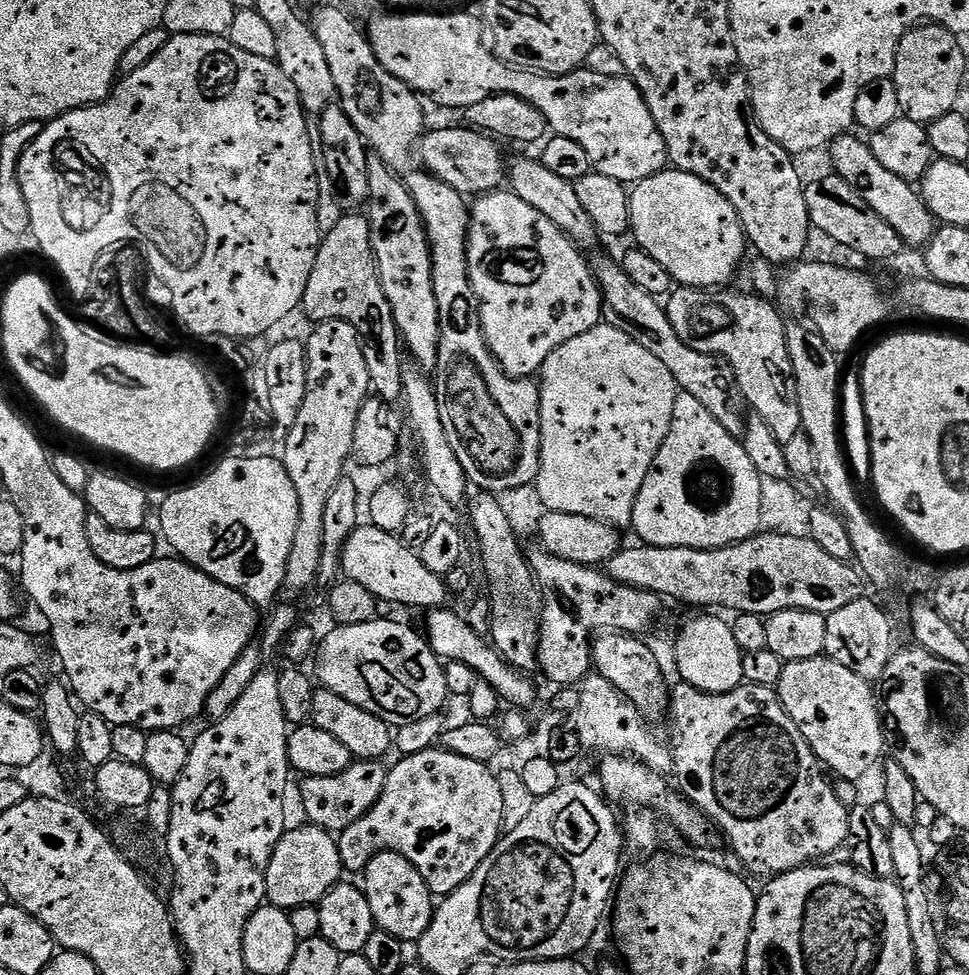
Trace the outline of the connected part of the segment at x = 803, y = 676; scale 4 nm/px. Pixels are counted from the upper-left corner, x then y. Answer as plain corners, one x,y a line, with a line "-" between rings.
818,655
813,660
789,660
782,670
778,695
780,705
786,710
786,714
790,714
794,726
802,730
802,738
806,738
806,742
812,747
812,753
825,769
833,768
844,780
860,780
876,763
881,763
880,755
884,748
886,752
886,737
878,696
873,685
858,678
854,670
846,670
846,666
823,655

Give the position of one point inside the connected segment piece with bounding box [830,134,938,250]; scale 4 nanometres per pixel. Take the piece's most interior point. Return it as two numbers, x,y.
894,200

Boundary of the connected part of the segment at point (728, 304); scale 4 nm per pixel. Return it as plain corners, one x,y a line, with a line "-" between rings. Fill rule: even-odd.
677,287
675,291
667,297
666,307
668,309
668,317
670,318
670,326
674,326
674,334
678,334
678,338
682,338
682,342
686,342
686,346
690,346
701,352
702,354
710,354
718,356
720,359
728,363
732,369
732,377
736,380
736,387
740,389
744,395
744,403
755,415
762,418
762,422
766,422
766,426
770,426
770,430
774,430
774,438
780,444
784,445
790,442
790,438
801,435
802,429
802,414
798,410
798,390
796,389
796,379
794,378
794,370
790,366
790,350
786,346
786,320
782,315
781,309
777,307
773,301
759,295
751,294
752,296
743,296
740,292
728,292
732,290
713,290
711,288
685,288
-
728,320
728,326
724,328
724,323

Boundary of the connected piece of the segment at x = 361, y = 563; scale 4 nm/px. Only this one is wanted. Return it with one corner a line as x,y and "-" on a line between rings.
356,527
345,542
341,554
343,575
366,586
377,601
401,604
404,608
443,608
449,603
450,591
441,573
427,568
422,558
399,540
400,536
376,527

